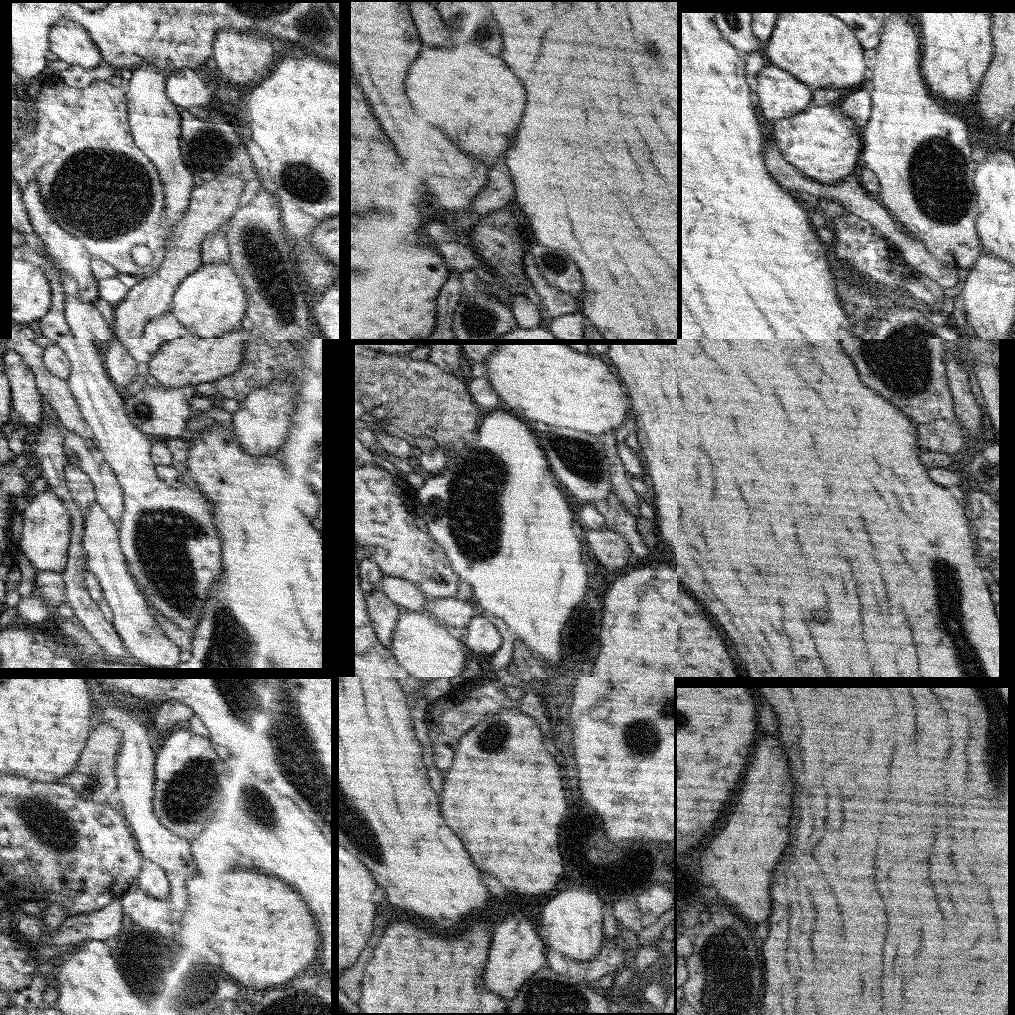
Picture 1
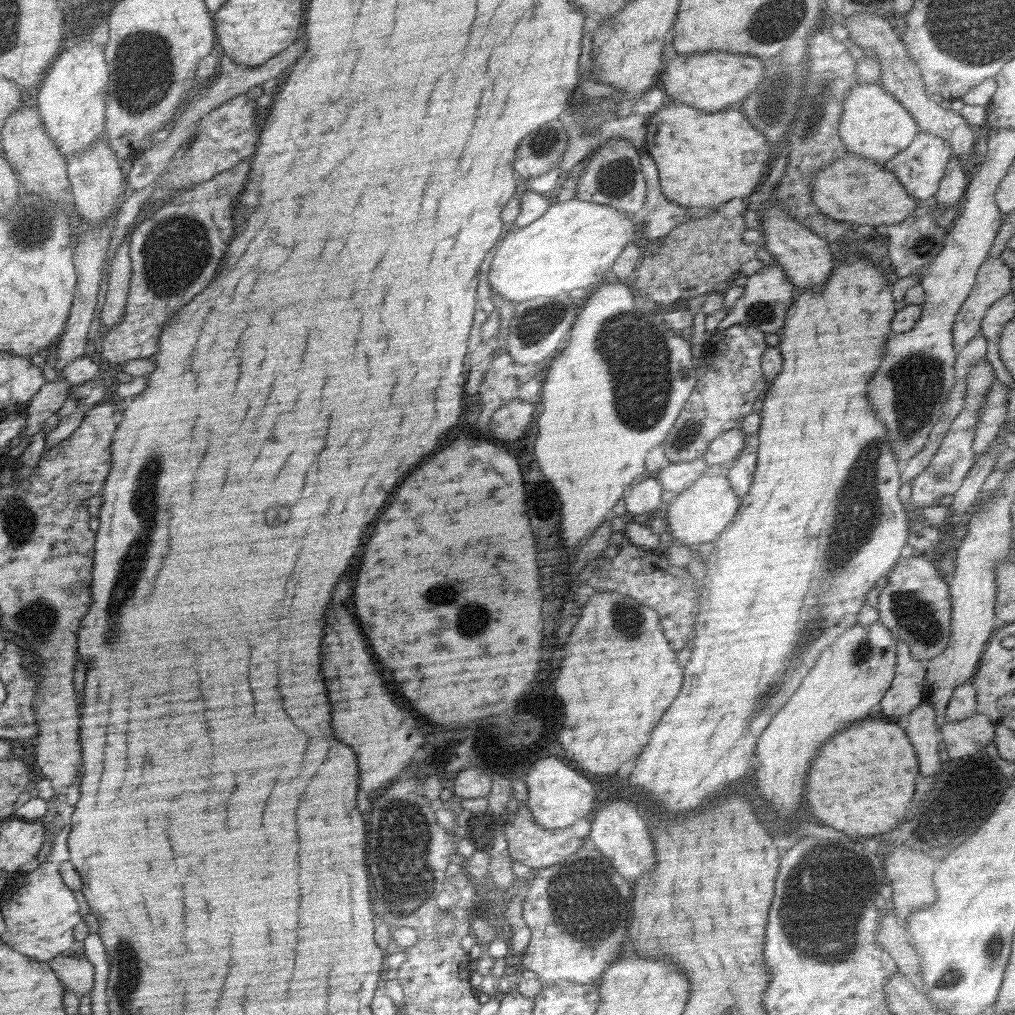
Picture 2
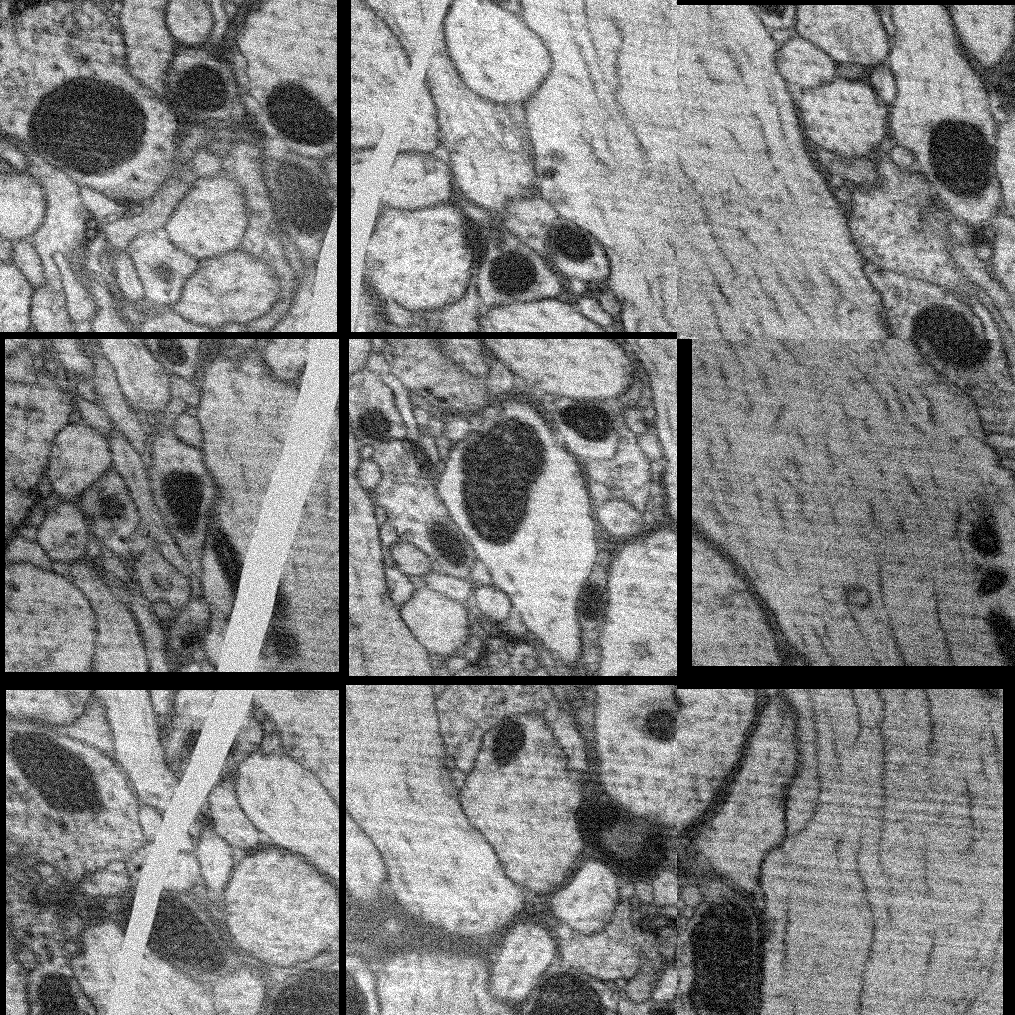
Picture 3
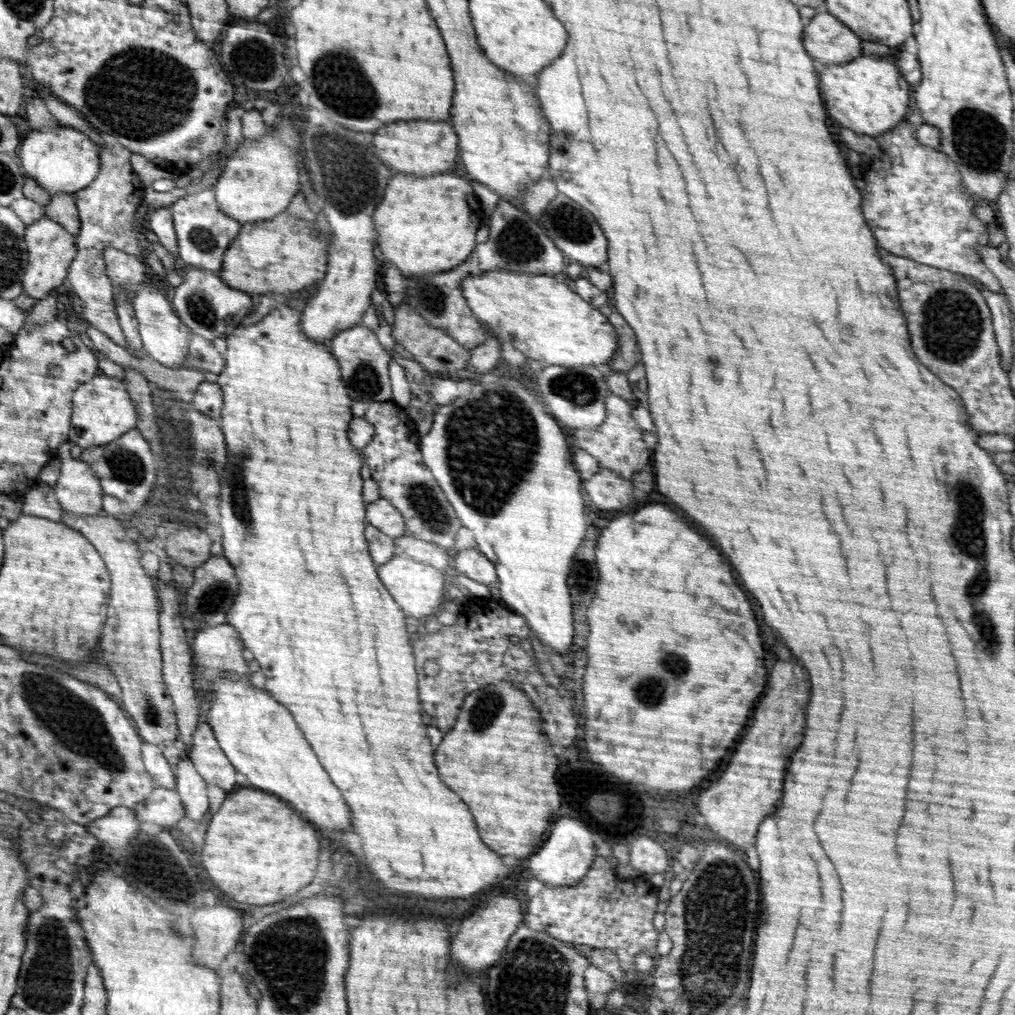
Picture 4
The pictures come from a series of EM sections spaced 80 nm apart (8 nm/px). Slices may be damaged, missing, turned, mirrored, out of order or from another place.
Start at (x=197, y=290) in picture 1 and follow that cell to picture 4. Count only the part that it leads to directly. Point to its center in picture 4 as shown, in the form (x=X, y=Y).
(x=261, y=177)

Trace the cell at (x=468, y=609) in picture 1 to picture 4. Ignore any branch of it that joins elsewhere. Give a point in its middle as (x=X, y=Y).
(x=422, y=551)

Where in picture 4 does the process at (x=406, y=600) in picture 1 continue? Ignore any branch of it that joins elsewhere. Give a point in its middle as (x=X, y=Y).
(x=384, y=515)

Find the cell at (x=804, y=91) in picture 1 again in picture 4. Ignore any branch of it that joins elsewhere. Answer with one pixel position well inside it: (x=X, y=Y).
(x=827, y=39)

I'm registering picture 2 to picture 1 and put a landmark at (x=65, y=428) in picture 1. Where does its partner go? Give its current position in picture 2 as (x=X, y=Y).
(x=1006, y=261)

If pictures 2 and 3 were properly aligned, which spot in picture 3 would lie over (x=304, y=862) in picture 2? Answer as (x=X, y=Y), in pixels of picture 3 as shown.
(x=821, y=968)

